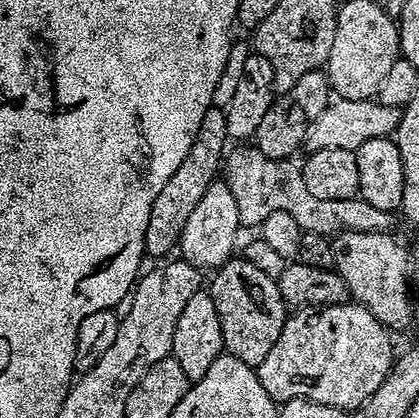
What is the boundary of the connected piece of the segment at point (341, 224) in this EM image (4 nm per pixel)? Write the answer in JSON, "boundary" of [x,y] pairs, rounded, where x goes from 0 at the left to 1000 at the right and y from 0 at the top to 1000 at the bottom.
{"boundary":[[[597,344],[561,349],[568,352],[561,359],[556,352],[535,378],[535,433],[568,483],[568,529],[580,543],[616,545],[630,517],[649,507],[687,507],[697,526],[716,536],[721,553],[742,550],[780,565],[811,560],[819,550],[916,560],[933,548],[943,522],[933,505],[888,498],[888,488],[852,469],[831,478],[764,478],[735,459],[718,404],[709,395],[699,397],[699,385],[642,378]]]}

